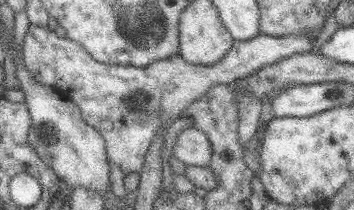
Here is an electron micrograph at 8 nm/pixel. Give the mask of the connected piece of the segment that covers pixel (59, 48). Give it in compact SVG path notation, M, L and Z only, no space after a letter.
M29 24L25 32L22 49L22 61L27 71L35 79L37 85L55 87L57 91L63 91L69 95L72 103L76 105L81 113L81 118L85 124L99 132L99 136L105 142L105 152L107 161L115 164L123 175L139 173L145 162L145 155L149 145L155 138L155 132L167 124L177 119L179 114L183 114L185 108L191 106L193 102L199 100L201 96L209 92L215 85L227 84L244 78L260 67L269 65L275 60L289 57L290 55L313 51L312 43L315 35L310 31L299 35L287 35L285 37L273 37L259 34L247 41L233 40L228 52L211 65L195 65L187 63L181 56L175 55L167 59L157 60L153 63L135 67L132 65L111 65L95 61L79 44L67 39L65 36L58 37L55 32L47 27L39 27Z

